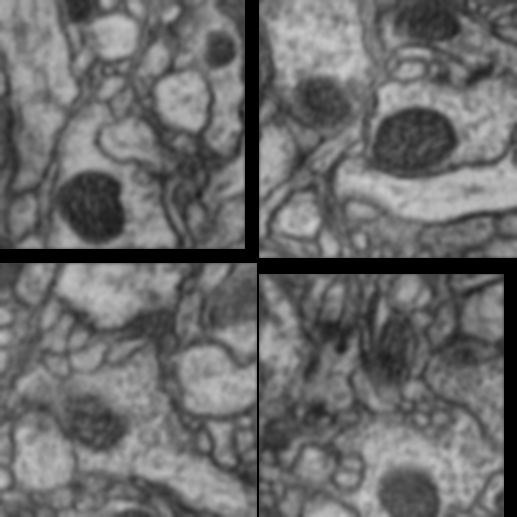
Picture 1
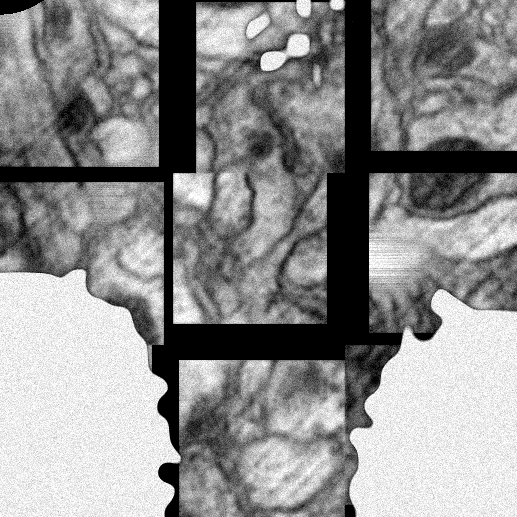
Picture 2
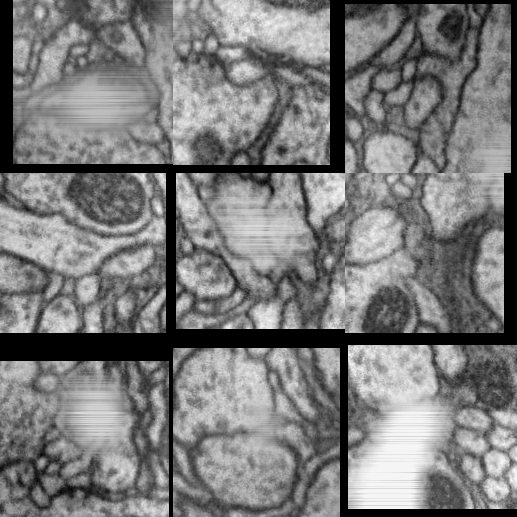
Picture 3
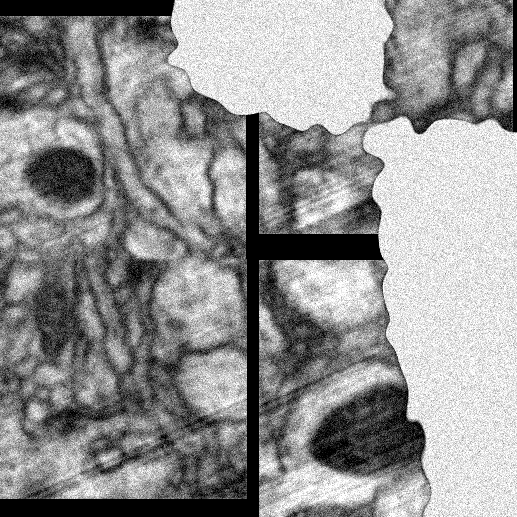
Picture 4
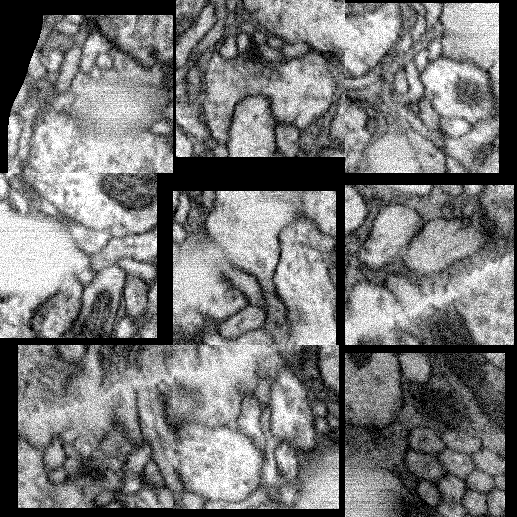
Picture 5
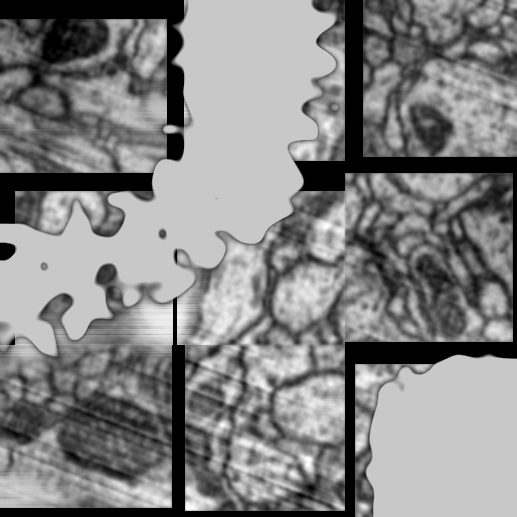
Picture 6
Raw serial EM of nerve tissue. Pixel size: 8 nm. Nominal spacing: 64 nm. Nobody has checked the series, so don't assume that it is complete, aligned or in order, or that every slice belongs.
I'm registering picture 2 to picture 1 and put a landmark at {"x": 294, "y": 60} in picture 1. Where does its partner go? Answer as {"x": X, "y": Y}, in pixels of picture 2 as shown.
{"x": 317, "y": 135}

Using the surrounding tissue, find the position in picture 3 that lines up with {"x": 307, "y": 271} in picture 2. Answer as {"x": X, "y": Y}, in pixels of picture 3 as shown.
{"x": 213, "y": 289}

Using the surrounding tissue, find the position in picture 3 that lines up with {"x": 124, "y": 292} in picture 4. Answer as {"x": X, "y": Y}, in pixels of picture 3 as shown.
{"x": 153, "y": 378}

